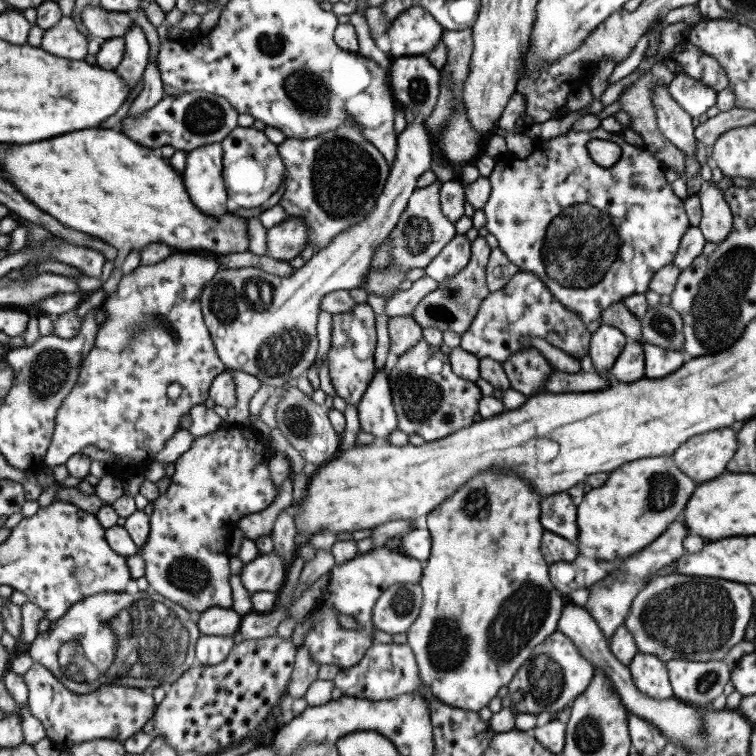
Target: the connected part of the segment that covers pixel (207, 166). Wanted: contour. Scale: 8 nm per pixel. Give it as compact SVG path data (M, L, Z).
M220 142L187 153L182 180L187 195L199 212L213 218L228 212Z

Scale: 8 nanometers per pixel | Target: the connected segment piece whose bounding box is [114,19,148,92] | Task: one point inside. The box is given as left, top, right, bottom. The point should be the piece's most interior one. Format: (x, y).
(130, 68)

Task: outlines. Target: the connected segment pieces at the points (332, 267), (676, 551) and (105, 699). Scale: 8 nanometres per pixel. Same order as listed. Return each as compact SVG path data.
M415 118L411 123L406 124L397 136L395 157L389 165L389 174L371 212L361 222L333 236L333 240L327 246L313 253L309 260L295 269L291 275L279 277L260 268L247 267L219 269L212 276L212 280L203 286L199 302L203 322L216 348L217 357L225 368L247 373L270 389L287 384L306 373L308 367L316 360L319 346L315 337L315 323L321 298L334 290L349 290L363 286L373 251L377 250L377 245L386 239L397 224L409 196L416 189L415 180L429 169L432 161L431 146L430 134L423 121Z
M679 512L677 520L671 522L671 526L667 526L667 530L659 538L655 538L651 544L647 544L638 553L623 558L612 574L607 573L602 579L591 580L584 586L587 592L587 599L583 608L594 618L607 644L609 644L611 635L615 633L615 628L621 626L624 622L633 597L647 584L646 578L653 572L657 572L659 568L675 562L685 552L683 546L681 546L685 536L687 536L687 530L685 530L685 524L683 524L683 512Z
M32 661L22 678L27 686L26 706L31 716L41 722L45 737L63 752L71 745L100 738L122 743L140 730L153 715L156 706L151 695L145 694L143 690L115 684L99 685L87 694L75 694L35 661Z

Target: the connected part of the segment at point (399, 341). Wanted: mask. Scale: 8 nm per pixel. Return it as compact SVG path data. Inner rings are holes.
M410 315L394 316L387 319L389 353L400 356L414 346L421 336L422 329Z

